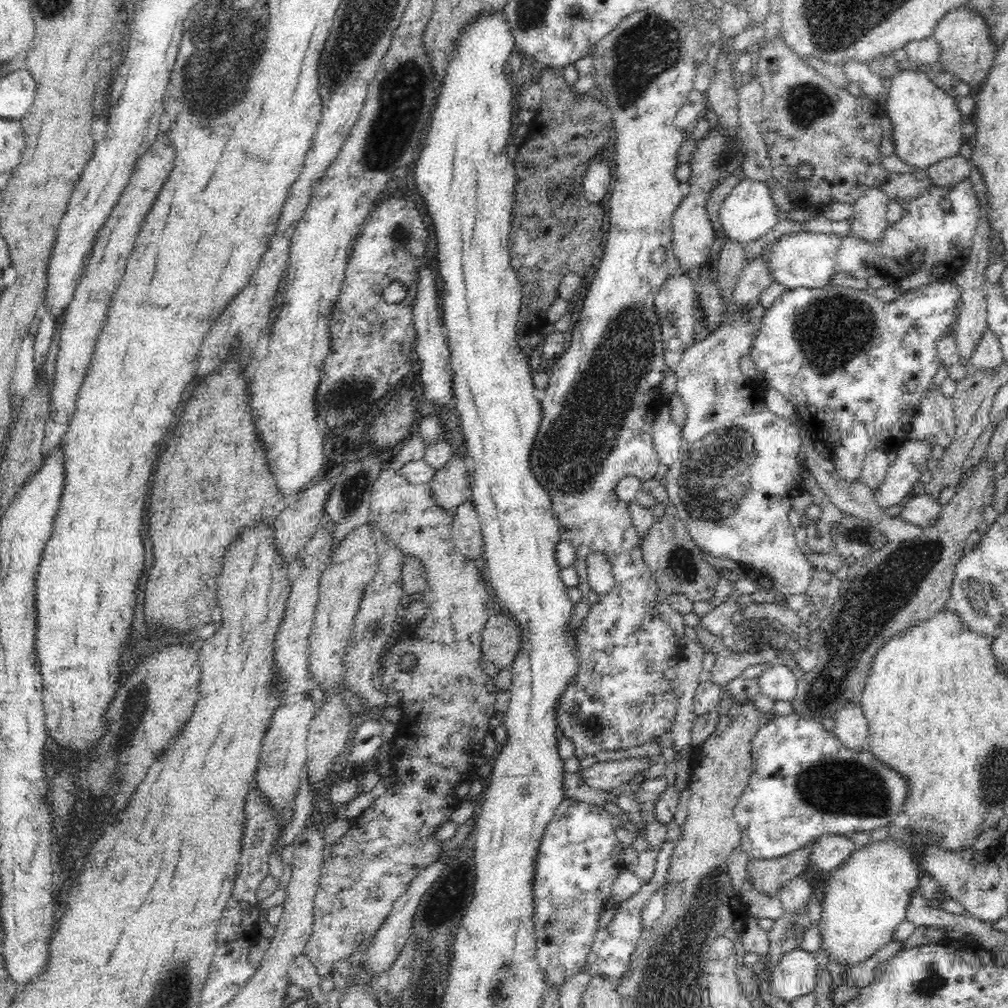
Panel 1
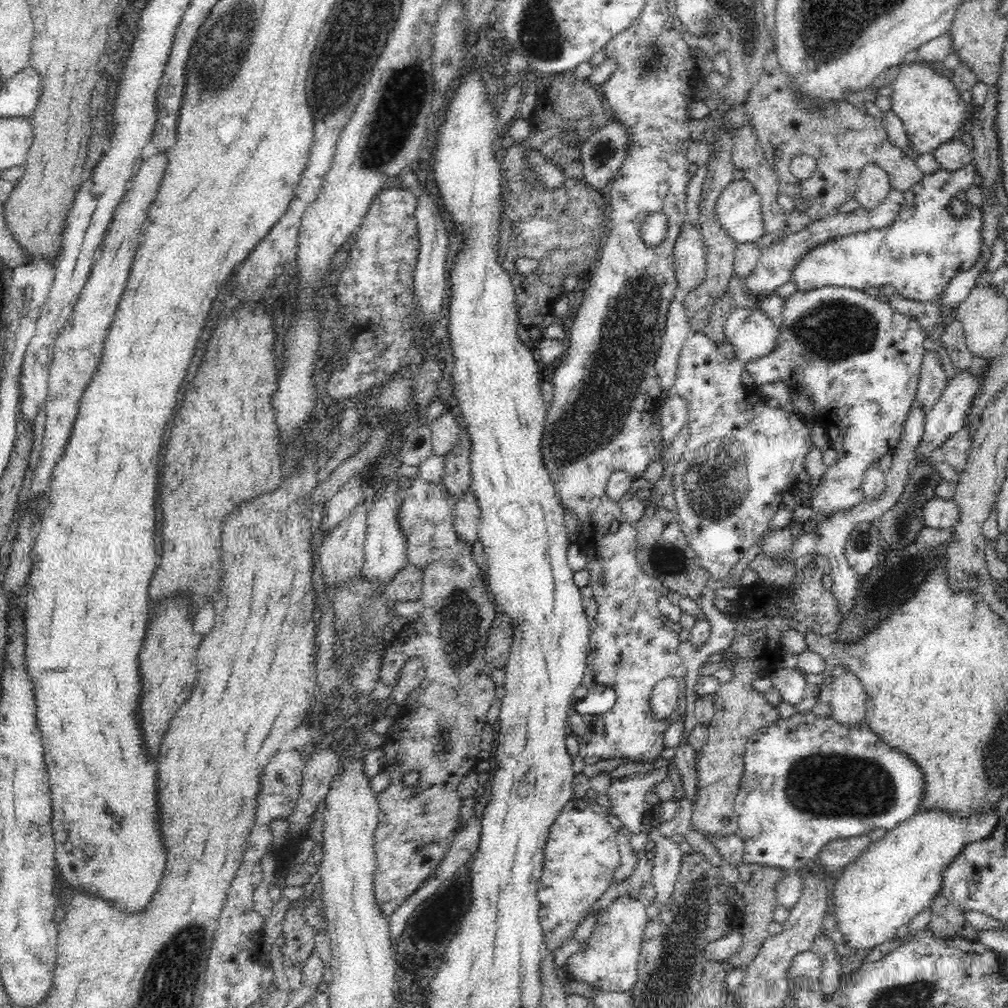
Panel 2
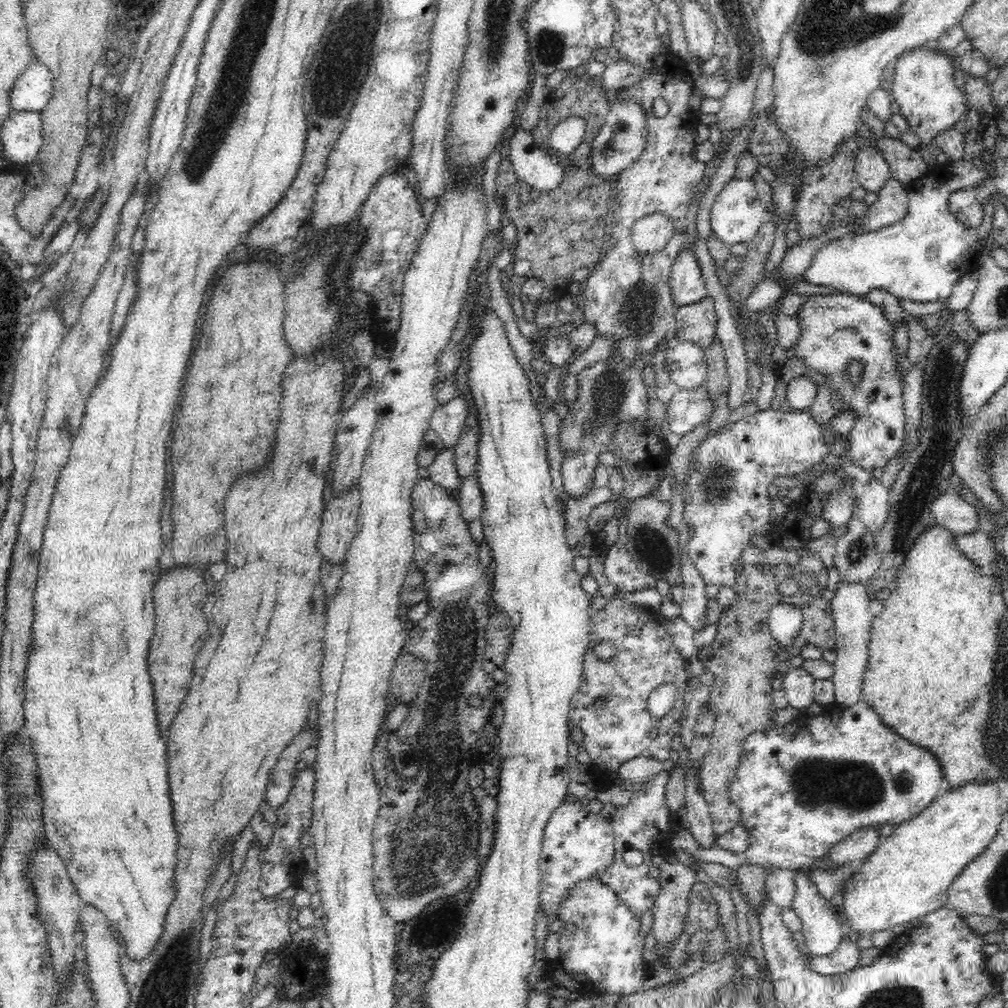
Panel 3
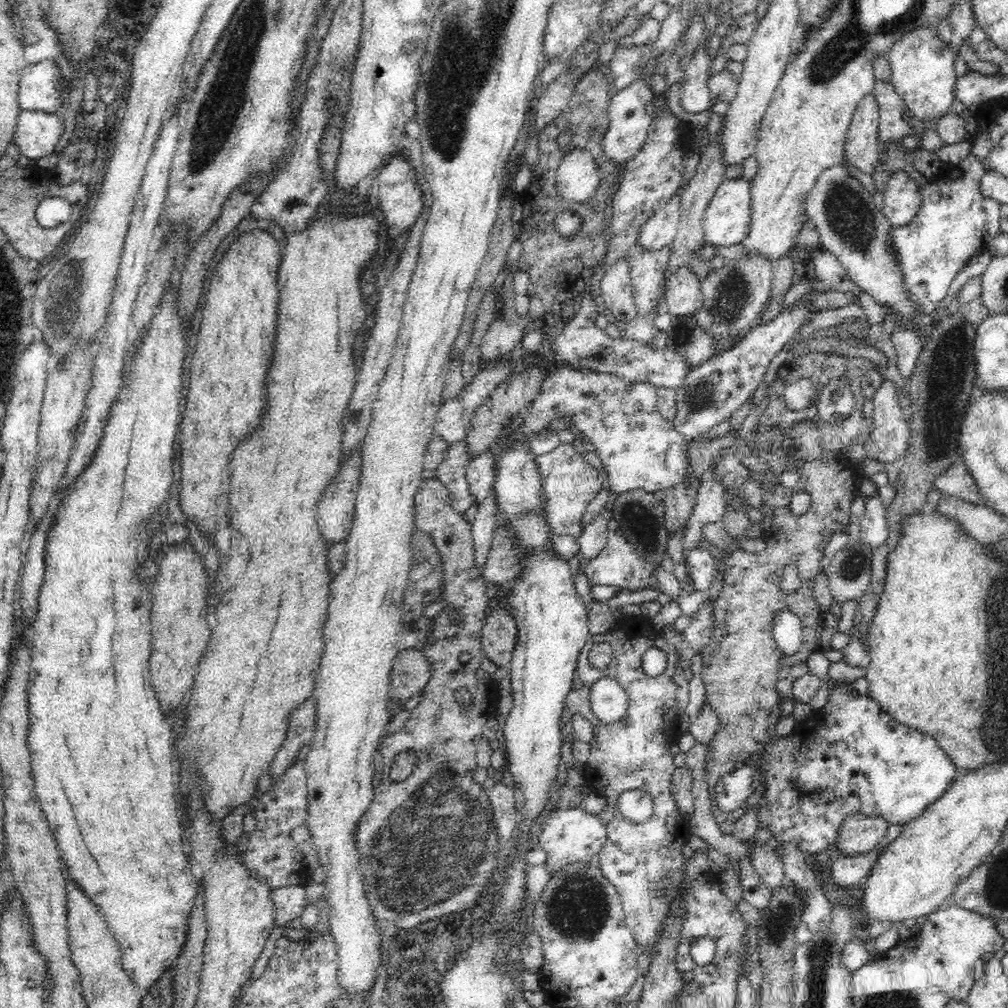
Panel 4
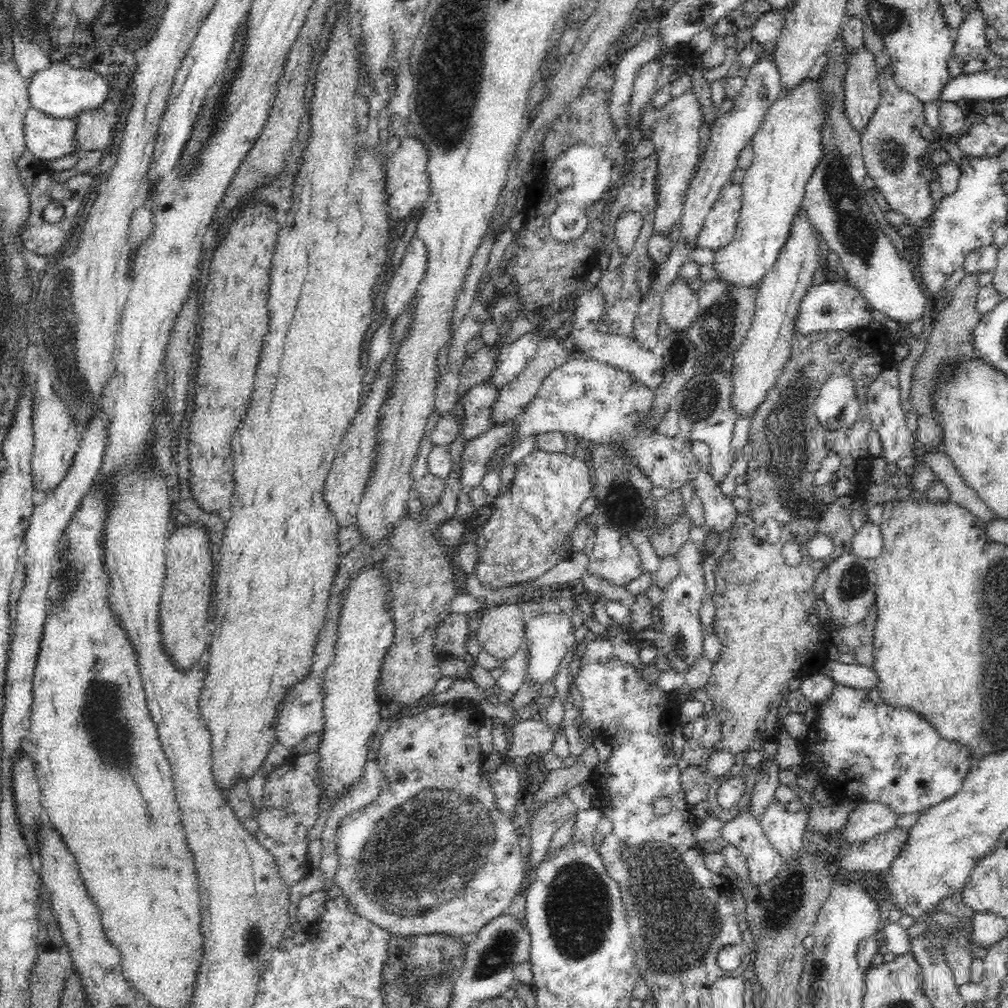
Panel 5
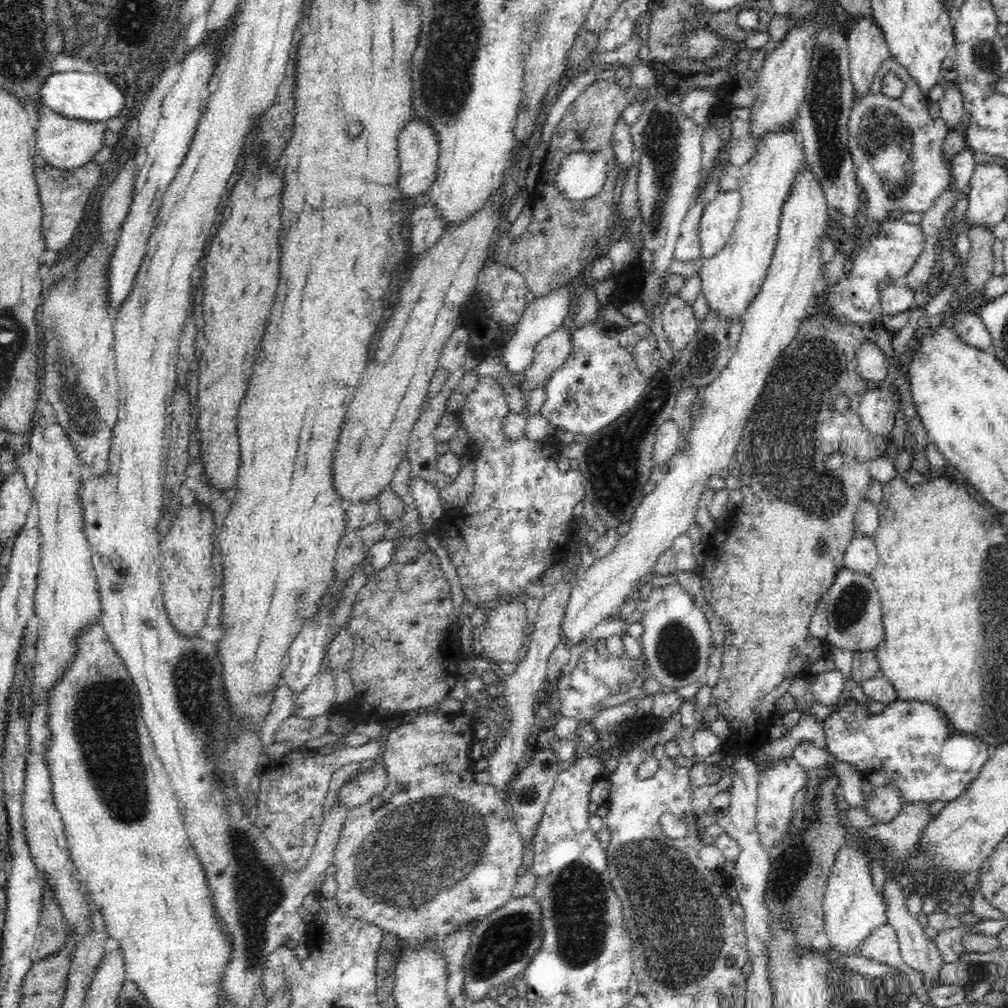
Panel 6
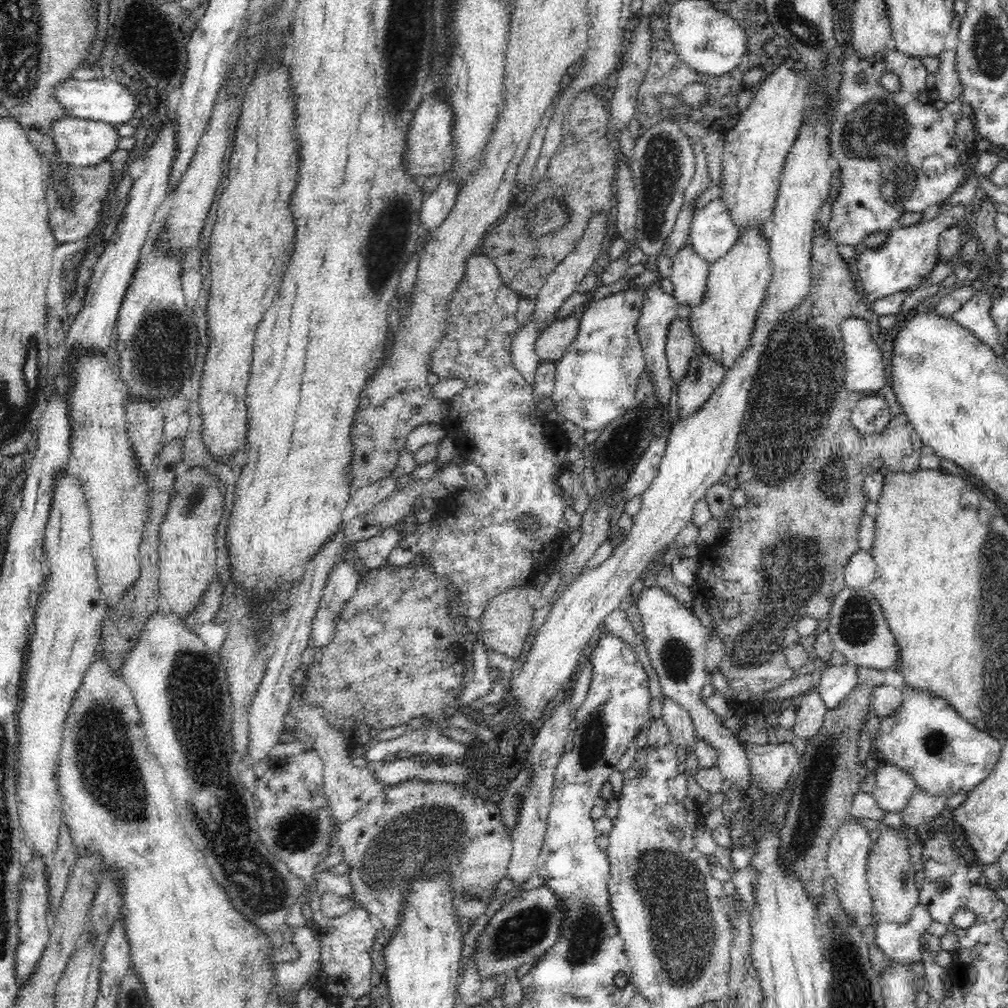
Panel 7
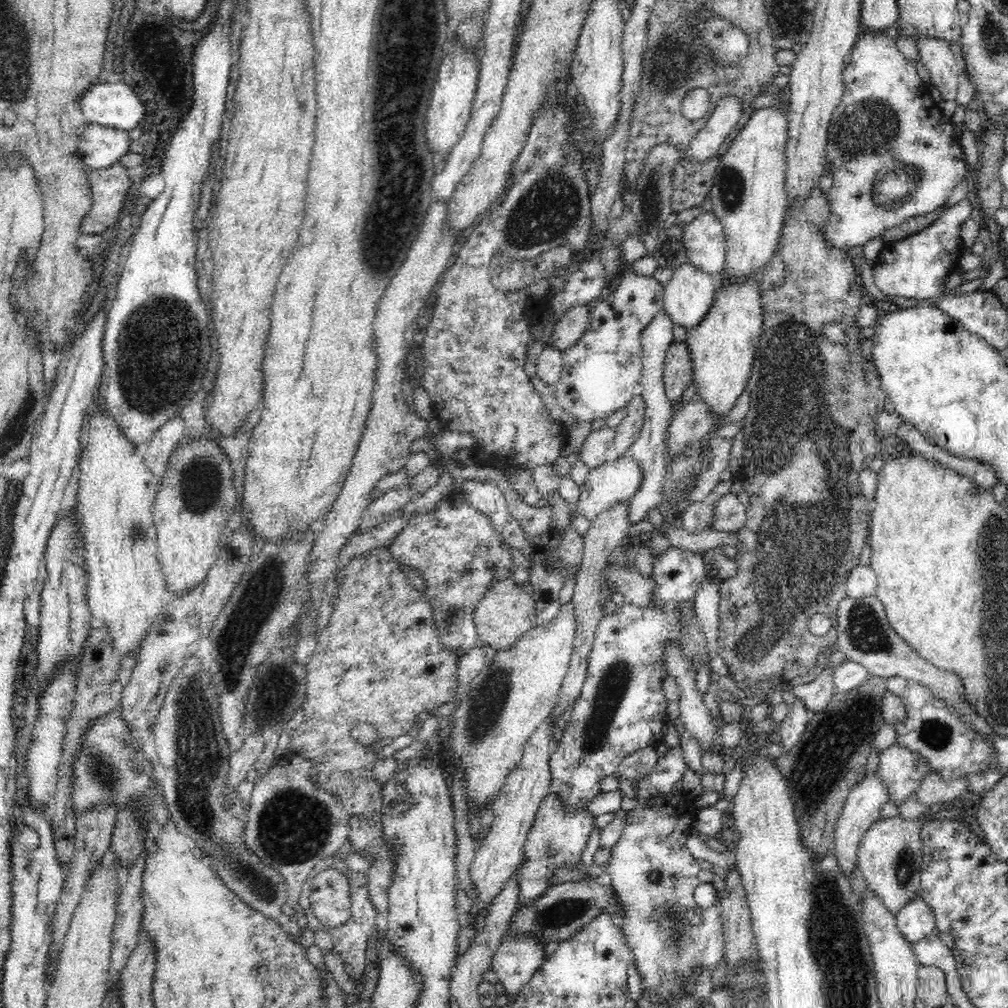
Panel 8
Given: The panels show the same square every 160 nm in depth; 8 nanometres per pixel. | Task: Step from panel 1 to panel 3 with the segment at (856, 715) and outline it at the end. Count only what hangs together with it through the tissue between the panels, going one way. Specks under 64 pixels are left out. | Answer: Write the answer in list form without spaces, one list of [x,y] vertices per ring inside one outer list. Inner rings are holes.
[[[839,582],[838,588],[831,599],[831,613],[835,622],[835,646],[837,654],[833,663],[831,681],[834,683],[833,704],[841,705],[842,708],[850,708],[852,704],[862,701],[863,672],[866,670],[868,660],[870,631],[873,616],[868,610],[868,585],[862,583]]]

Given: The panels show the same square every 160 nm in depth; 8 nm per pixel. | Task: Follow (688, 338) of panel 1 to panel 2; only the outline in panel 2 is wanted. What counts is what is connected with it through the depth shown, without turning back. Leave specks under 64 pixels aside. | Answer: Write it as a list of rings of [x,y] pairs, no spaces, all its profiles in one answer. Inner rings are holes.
[[[676,296],[670,299],[665,332],[655,361],[660,390],[673,390],[678,374],[678,360],[684,343],[691,335],[691,325],[683,302]]]

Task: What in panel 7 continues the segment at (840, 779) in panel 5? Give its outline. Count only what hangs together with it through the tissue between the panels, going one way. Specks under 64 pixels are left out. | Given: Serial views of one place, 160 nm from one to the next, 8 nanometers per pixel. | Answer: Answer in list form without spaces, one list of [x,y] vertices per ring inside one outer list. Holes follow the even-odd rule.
[[[903,686],[903,703],[896,710],[890,721],[881,722],[878,736],[871,739],[872,750],[877,750],[879,762],[892,763],[906,770],[918,790],[932,796],[952,797],[955,793],[973,790],[990,774],[1002,750],[1002,744],[990,733],[976,728],[973,724],[961,720],[947,700],[932,696],[928,691],[920,691],[910,686]]]

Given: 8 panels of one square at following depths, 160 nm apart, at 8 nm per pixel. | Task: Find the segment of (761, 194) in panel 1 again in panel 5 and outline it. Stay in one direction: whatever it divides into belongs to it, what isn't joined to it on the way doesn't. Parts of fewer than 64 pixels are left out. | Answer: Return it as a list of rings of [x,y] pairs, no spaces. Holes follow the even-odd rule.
[[[733,180],[724,185],[698,233],[698,247],[717,251],[733,239],[742,208],[742,194],[742,185]]]

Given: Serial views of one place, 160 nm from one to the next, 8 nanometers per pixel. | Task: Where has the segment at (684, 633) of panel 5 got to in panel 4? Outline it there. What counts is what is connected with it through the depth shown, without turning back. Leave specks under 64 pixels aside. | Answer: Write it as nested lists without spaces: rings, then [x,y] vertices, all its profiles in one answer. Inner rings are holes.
[[[693,548],[686,556],[686,569],[688,569],[689,582],[694,591],[706,591],[717,576],[717,562],[706,548]]]

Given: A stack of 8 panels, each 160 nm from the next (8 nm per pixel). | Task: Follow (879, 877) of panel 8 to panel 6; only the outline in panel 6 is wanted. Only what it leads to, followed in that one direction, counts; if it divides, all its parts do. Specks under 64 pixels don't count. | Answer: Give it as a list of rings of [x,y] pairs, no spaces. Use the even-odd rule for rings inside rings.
[[[893,866],[887,868],[886,880],[884,880],[884,895],[886,895],[886,908],[887,908],[887,923],[890,923],[899,938],[899,949],[901,952],[902,960],[914,968],[916,972],[920,972],[923,980],[924,988],[934,988],[940,984],[940,970],[944,966],[944,959],[938,951],[935,940],[930,939],[923,931],[923,927],[917,920],[917,915],[910,913],[906,906],[906,896],[902,892],[904,888],[893,877]]]

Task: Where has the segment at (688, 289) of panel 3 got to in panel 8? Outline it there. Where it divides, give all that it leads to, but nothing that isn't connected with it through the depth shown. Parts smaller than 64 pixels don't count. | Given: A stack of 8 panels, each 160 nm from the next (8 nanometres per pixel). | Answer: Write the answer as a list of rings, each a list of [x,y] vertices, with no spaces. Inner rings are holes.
[[[673,341],[665,359],[664,387],[674,404],[693,380],[693,363],[686,341]]]

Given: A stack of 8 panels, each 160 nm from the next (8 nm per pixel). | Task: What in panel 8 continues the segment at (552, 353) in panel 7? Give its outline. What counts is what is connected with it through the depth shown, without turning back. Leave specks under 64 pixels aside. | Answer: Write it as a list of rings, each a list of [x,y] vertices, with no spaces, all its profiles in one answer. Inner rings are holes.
[[[576,304],[560,318],[554,326],[554,334],[548,338],[545,344],[562,352],[575,344],[584,336],[588,328],[591,305]]]

